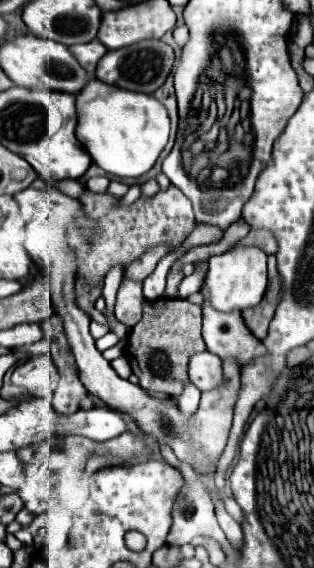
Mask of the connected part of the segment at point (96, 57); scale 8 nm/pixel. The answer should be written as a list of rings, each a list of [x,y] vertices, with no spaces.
[[[94,39],[92,43],[84,43],[84,45],[76,45],[76,47],[70,47],[72,55],[78,59],[78,63],[88,71],[90,77],[94,77],[94,71],[96,71],[96,63],[106,55],[106,47]]]

